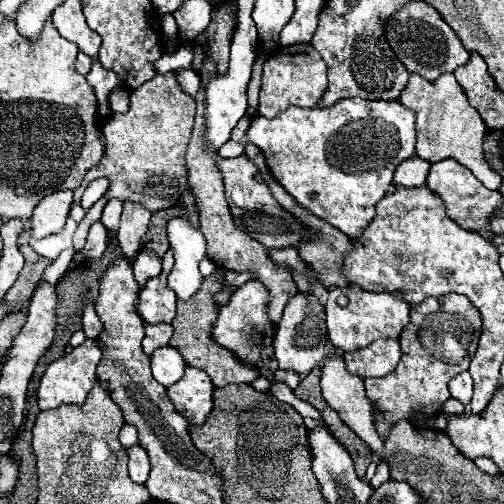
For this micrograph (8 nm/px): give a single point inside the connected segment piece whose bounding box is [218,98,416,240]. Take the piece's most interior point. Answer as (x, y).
(338, 162)

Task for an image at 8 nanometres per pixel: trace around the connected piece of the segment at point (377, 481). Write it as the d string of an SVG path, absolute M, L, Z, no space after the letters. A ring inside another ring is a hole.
M378 464L376 476L372 478L370 486L372 486L372 488L378 488L380 484L384 484L384 482L388 482L388 480L390 480L390 468L388 468L388 464Z

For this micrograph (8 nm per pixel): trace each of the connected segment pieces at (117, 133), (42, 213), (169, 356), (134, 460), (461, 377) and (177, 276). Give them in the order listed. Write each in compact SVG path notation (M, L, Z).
M172 72L156 76L144 82L144 86L130 92L130 110L126 114L112 114L102 126L106 138L104 156L92 170L88 170L82 184L74 190L74 200L80 200L82 192L92 180L100 176L110 180L105 195L90 208L78 224L73 236L75 250L84 248L90 226L100 221L109 198L140 202L150 212L170 208L180 200L180 196L188 188L186 150L192 134L194 114L196 114L194 98L180 90Z
M72 190L66 192L54 192L46 198L42 198L32 216L30 216L30 236L32 238L44 238L48 234L54 234L62 230L66 216L70 212L72 204Z
M170 346L158 348L152 356L152 376L160 382L160 384L174 384L176 380L180 380L184 376L184 368L186 368L186 360L182 358L180 352L176 352Z
M136 444L132 448L128 448L128 470L130 470L130 478L136 482L136 484L144 484L148 474L150 474L150 462L148 462L148 454L146 450Z
M460 372L450 380L450 394L460 400L462 404L468 404L472 398L472 378L468 372Z
M172 218L168 222L168 242L174 252L174 268L168 274L168 286L180 300L188 300L204 280L199 262L206 257L206 240L198 228L186 218Z

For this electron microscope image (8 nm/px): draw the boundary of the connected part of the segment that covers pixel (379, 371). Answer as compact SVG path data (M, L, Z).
M382 338L372 342L364 350L344 354L344 360L346 360L346 368L360 378L384 376L396 368L400 360L400 346L398 340Z

